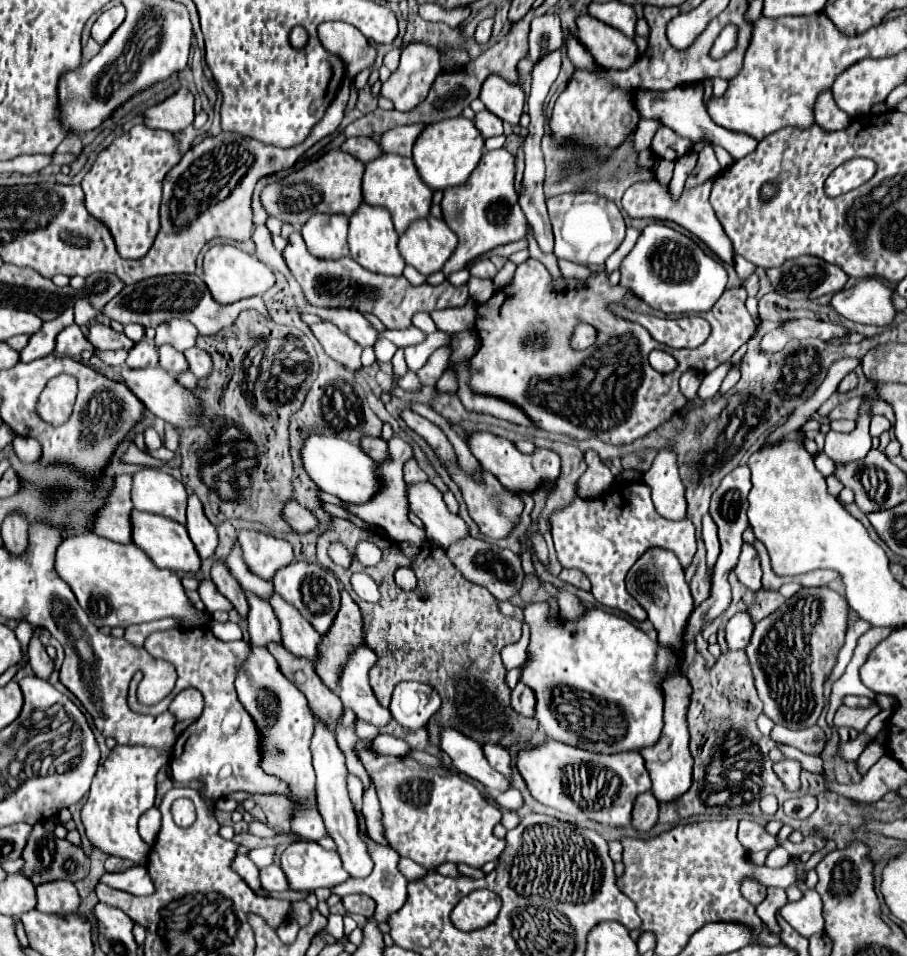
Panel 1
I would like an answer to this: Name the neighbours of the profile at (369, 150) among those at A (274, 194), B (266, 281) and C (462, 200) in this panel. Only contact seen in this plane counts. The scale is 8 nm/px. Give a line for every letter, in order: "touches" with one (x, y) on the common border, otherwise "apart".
A: touches (350, 154)
B: apart
C: apart

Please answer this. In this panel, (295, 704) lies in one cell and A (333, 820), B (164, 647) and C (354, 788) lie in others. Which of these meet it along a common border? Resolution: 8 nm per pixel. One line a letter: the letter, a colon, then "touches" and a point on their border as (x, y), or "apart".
A: touches (316, 779)
B: touches (255, 725)
C: apart

